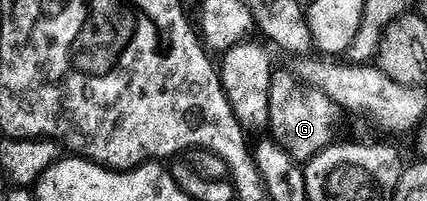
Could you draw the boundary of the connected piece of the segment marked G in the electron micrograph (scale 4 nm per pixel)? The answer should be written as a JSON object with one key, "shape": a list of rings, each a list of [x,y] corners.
{"shape":[[[277,70],[270,81],[270,121],[268,131],[276,144],[291,159],[301,165],[307,165],[315,155],[337,142],[336,134],[346,118],[345,112],[326,93],[306,85],[291,70]]]}

